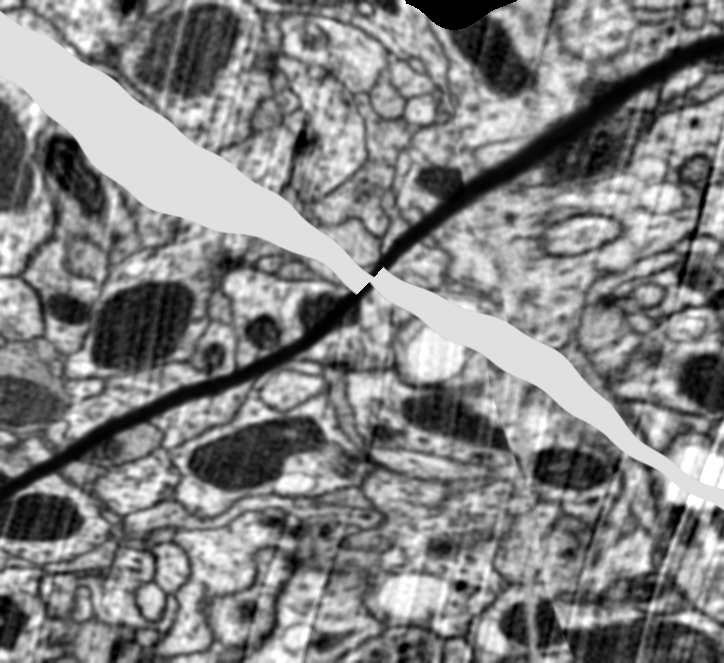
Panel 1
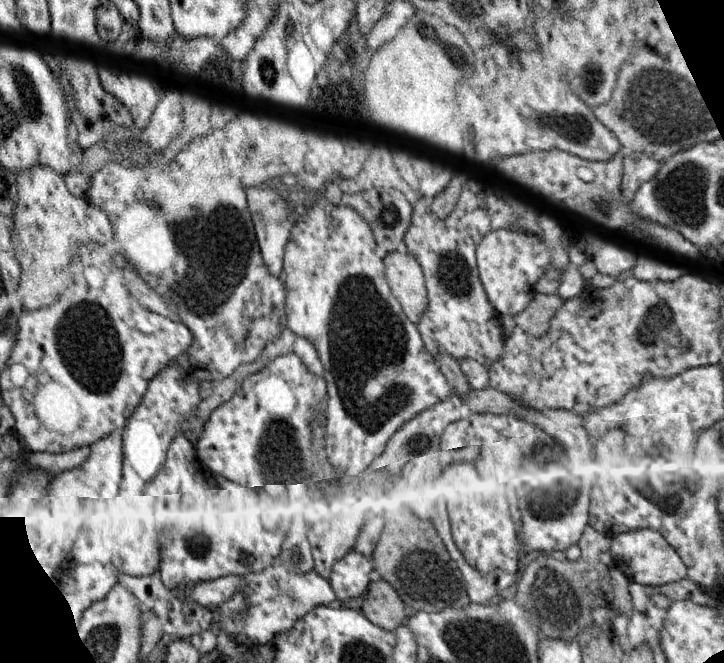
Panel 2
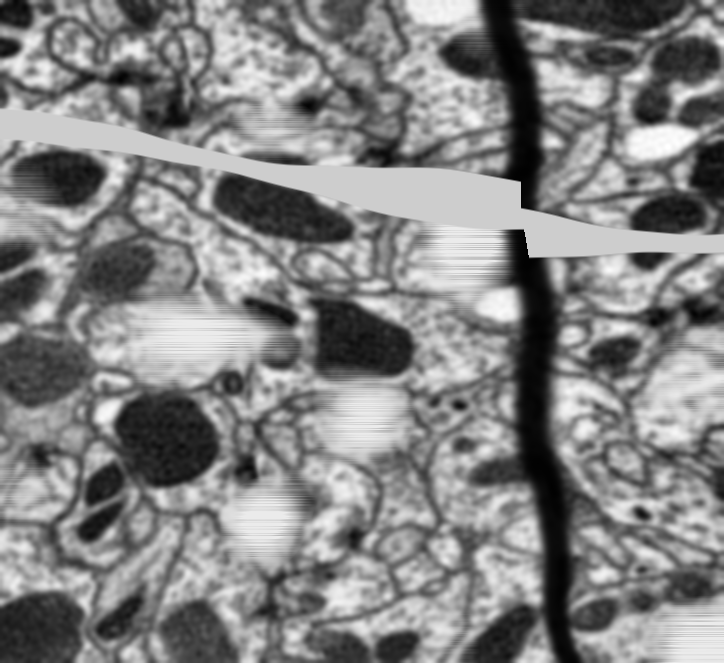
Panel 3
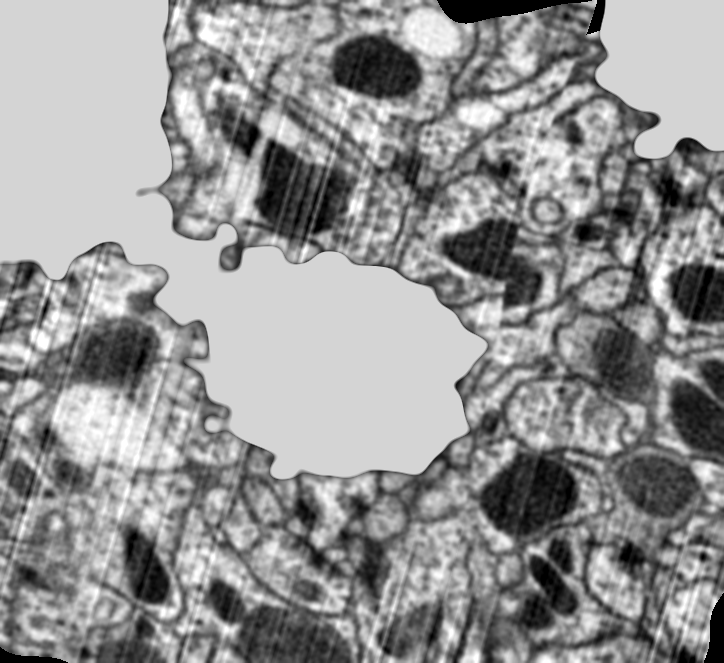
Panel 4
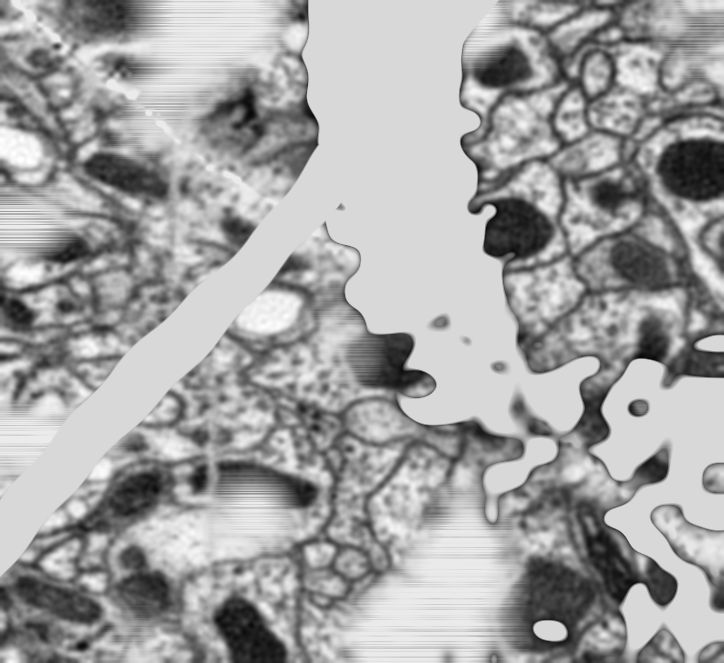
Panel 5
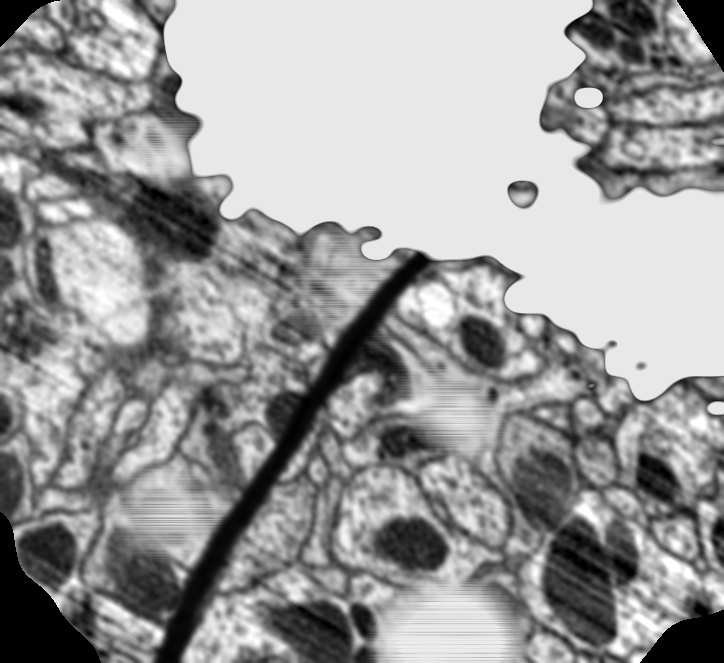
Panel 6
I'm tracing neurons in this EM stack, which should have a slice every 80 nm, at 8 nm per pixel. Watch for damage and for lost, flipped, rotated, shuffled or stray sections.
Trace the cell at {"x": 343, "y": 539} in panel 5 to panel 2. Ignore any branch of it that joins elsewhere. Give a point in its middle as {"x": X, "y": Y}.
{"x": 459, "y": 320}

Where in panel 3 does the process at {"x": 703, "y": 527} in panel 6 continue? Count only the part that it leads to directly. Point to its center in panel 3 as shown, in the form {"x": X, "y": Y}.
{"x": 15, "y": 101}

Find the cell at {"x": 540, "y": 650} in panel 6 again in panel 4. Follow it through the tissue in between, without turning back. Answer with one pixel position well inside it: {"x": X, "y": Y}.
{"x": 720, "y": 487}

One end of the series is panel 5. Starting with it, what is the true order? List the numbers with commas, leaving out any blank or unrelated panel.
5, 1, 3, 4, 2, 6

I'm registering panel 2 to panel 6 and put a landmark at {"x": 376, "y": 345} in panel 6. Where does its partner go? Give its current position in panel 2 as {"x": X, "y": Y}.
{"x": 342, "y": 370}

